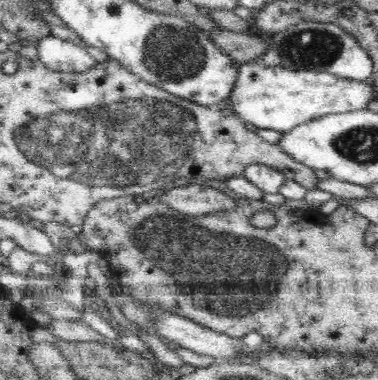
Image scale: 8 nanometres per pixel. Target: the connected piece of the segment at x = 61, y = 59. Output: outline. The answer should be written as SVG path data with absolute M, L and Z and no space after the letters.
M48 35L29 42L35 44L38 60L48 70L81 73L91 69L98 62L84 47L58 36Z

